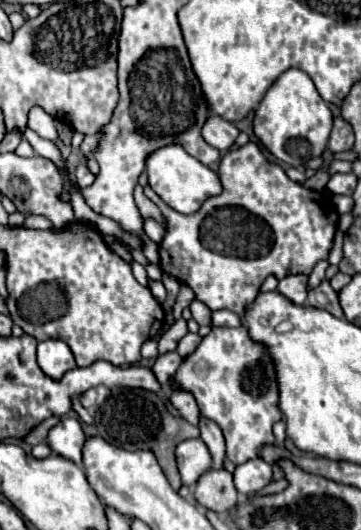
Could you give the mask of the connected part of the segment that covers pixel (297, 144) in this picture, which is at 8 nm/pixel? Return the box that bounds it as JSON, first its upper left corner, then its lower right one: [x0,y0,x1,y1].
[252,68,332,168]

